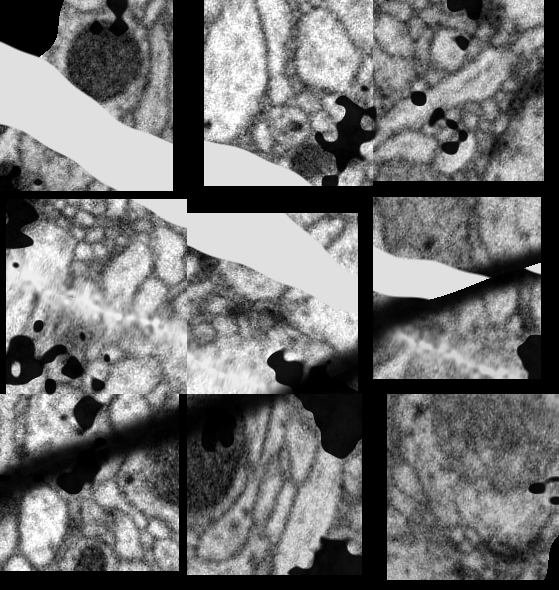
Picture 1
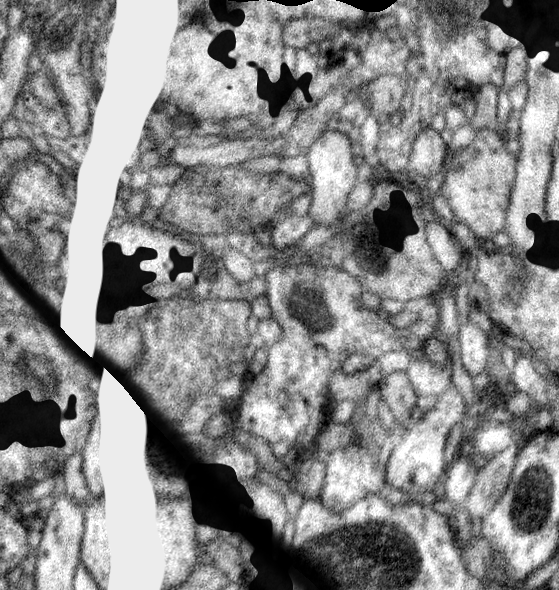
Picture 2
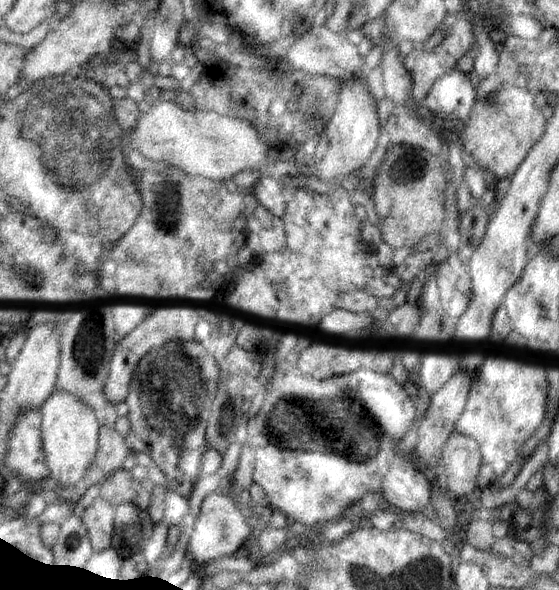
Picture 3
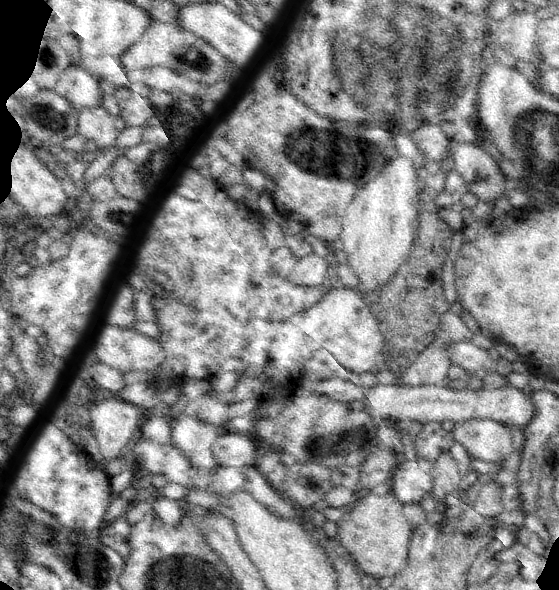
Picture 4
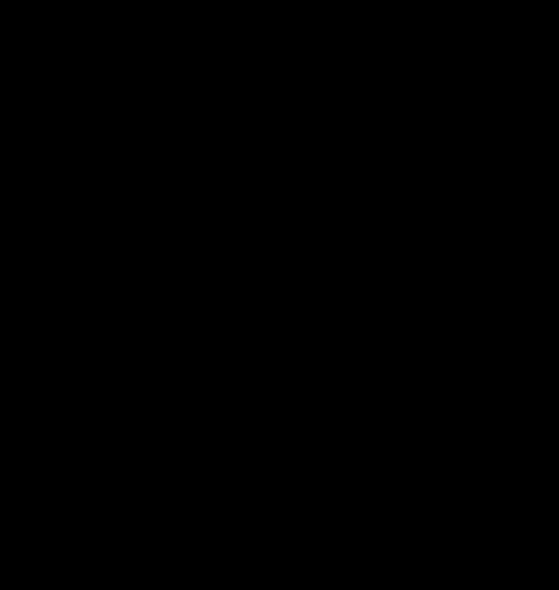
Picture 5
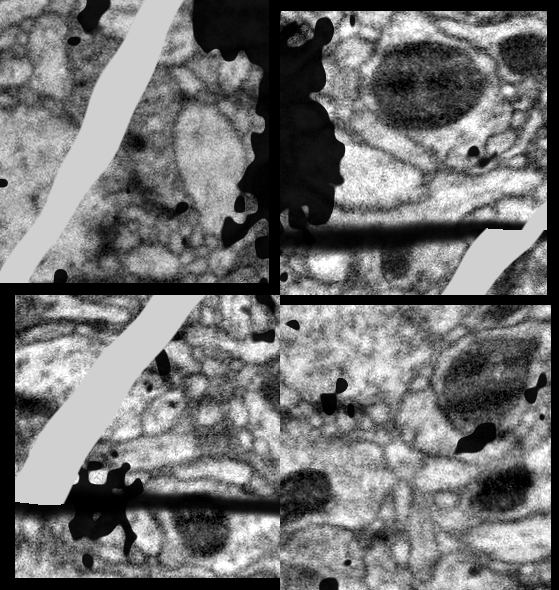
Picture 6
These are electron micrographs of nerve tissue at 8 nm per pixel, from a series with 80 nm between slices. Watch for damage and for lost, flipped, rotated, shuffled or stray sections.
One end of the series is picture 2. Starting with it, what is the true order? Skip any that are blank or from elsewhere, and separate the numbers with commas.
2, 3, 6, 4, 1

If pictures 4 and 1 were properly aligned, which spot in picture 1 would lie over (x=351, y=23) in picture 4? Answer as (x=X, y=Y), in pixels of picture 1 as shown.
(x=474, y=479)

